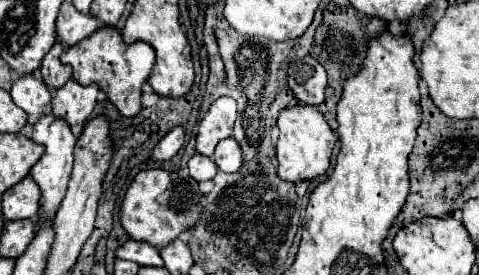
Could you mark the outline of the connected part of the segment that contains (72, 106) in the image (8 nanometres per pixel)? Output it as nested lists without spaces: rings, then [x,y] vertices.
[[[70,79],[64,87],[56,89],[56,95],[52,99],[52,113],[56,117],[66,117],[70,125],[84,123],[96,105],[96,97],[96,85],[80,87],[74,79]]]

